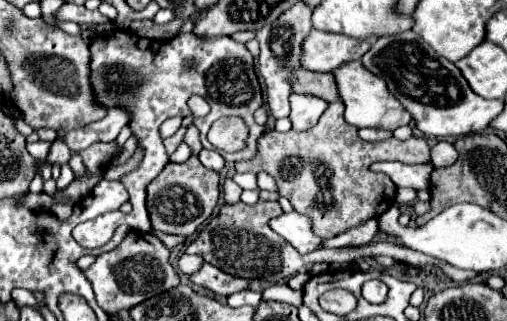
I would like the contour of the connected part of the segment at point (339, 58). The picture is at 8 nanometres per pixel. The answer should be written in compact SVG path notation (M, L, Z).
M310 30L308 38L304 38L300 64L312 72L332 72L344 62L360 60L368 48L370 42L366 40Z

